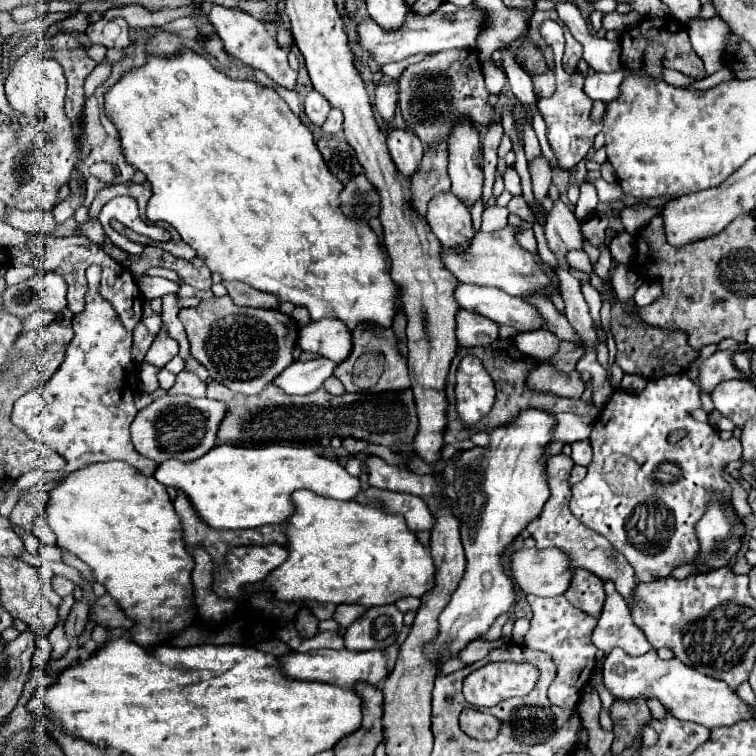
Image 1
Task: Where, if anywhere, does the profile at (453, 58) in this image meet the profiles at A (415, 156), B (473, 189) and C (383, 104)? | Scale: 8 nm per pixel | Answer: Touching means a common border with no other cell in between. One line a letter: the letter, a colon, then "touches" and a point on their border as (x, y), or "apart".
A: touches (415, 136)
B: touches (453, 129)
C: touches (396, 94)

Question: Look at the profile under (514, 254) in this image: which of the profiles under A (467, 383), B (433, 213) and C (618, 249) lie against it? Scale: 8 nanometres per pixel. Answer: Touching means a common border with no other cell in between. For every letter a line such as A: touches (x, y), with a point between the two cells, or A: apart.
A: apart
B: touches (459, 247)
C: apart

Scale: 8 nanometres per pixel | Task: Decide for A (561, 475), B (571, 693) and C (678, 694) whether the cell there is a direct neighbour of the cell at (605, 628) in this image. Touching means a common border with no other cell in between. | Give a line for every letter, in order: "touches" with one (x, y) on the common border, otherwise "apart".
A: touches (616, 590)
B: touches (591, 635)
C: touches (626, 652)

